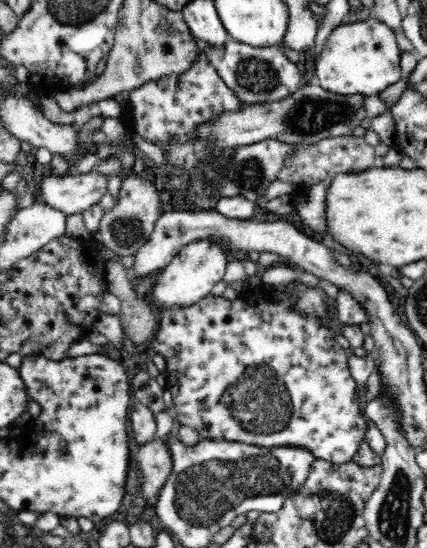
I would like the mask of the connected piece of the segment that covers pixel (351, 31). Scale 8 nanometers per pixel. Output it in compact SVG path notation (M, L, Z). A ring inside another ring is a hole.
M373 17L364 22L337 26L329 33L321 52L313 62L313 71L319 86L341 95L377 95L387 85L401 78L400 51L397 48L394 31L386 23Z

